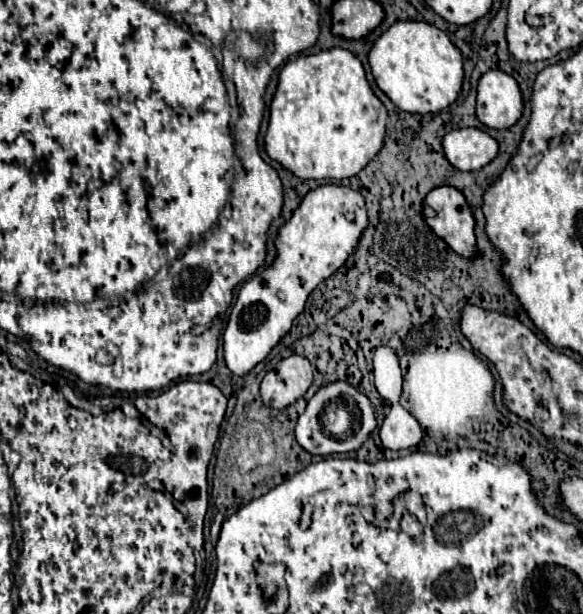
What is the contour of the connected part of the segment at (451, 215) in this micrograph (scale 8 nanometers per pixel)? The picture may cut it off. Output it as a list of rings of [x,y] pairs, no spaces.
[[[437,186],[425,196],[423,206],[435,212],[433,216],[423,216],[423,220],[439,238],[443,238],[461,256],[475,254],[475,220],[459,190]]]

